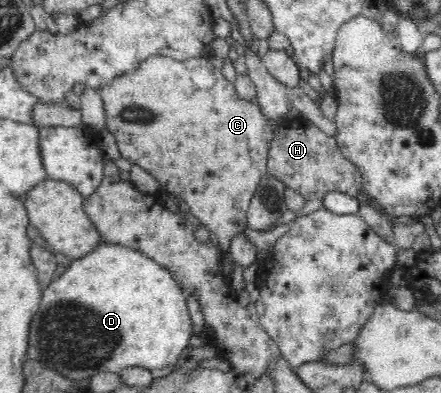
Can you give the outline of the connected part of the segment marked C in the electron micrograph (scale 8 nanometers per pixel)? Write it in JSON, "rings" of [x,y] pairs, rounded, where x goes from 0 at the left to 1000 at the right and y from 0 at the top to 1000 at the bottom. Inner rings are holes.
{"rings":[[[338,142],[308,178],[249,201],[222,234],[238,280],[238,321],[261,346],[274,397],[356,455],[363,499],[392,524],[435,539],[488,598],[481,616],[512,641],[526,606],[560,580],[556,545],[585,466],[608,440],[610,377],[630,316],[610,316],[583,262],[544,247],[531,211],[463,142],[417,155]],[[435,198],[463,204],[472,219],[458,229]]]}

